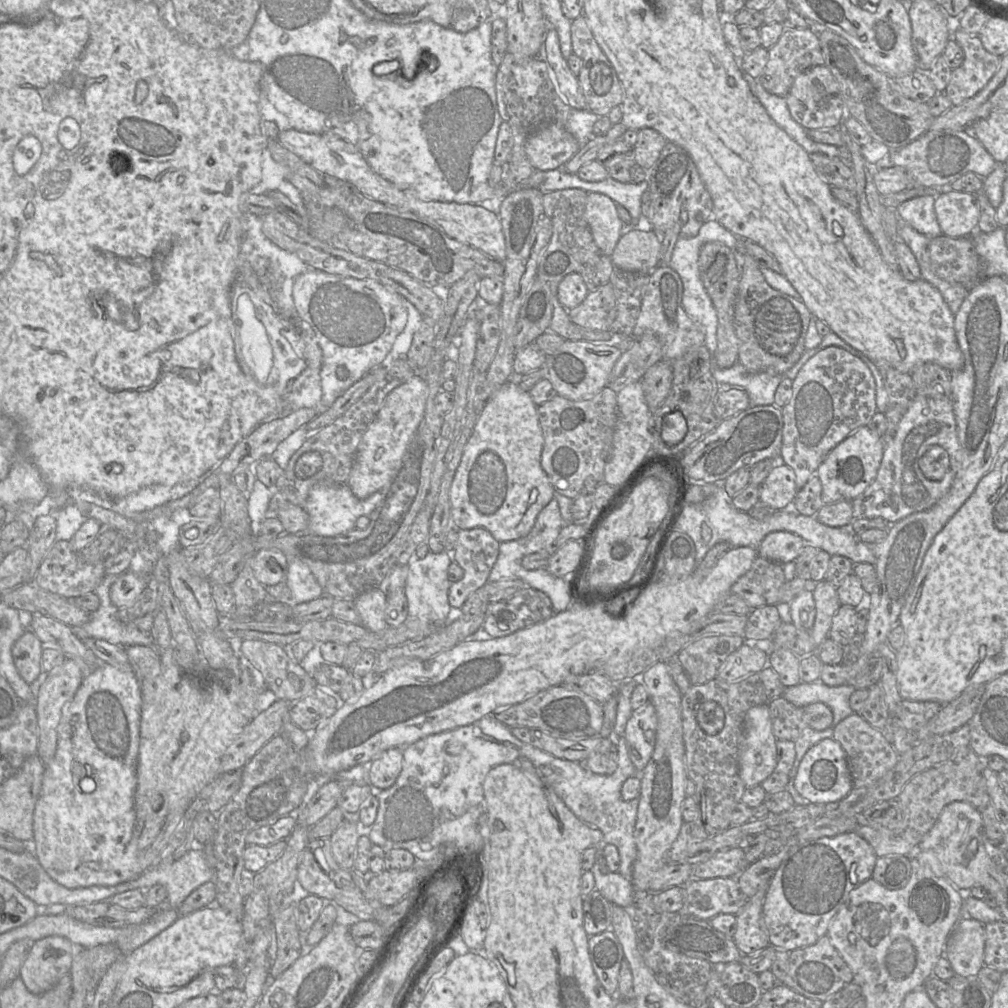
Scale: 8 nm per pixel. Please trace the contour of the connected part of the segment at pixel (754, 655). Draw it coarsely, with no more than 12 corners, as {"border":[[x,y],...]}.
{"border":[[744,643],[717,677],[733,682],[765,667],[765,652]]}

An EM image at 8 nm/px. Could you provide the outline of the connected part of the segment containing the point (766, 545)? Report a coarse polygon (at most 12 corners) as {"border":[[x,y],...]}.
{"border":[[776,531],[763,539],[761,558],[794,562],[806,544],[794,533]]}

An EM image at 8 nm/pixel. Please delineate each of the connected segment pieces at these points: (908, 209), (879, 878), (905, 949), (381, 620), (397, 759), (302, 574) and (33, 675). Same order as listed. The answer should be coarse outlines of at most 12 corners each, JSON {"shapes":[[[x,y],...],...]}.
{"shapes":[[[935,196],[906,200],[895,212],[918,233],[942,235]],[[878,857],[872,879],[890,890],[906,886],[911,858]],[[898,938],[885,963],[891,977],[904,980],[917,967],[917,951]],[[367,589],[355,598],[361,625],[384,631],[387,591]],[[390,748],[371,761],[370,783],[382,790],[399,776],[403,750]],[[287,557],[290,607],[317,599],[324,591],[310,568]],[[31,629],[12,646],[17,671],[28,684],[41,673],[44,646]]]}

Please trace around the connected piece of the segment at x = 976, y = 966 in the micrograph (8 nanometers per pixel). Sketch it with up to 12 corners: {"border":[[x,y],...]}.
{"border":[[963,916],[944,956],[955,975],[984,966],[985,924]]}

